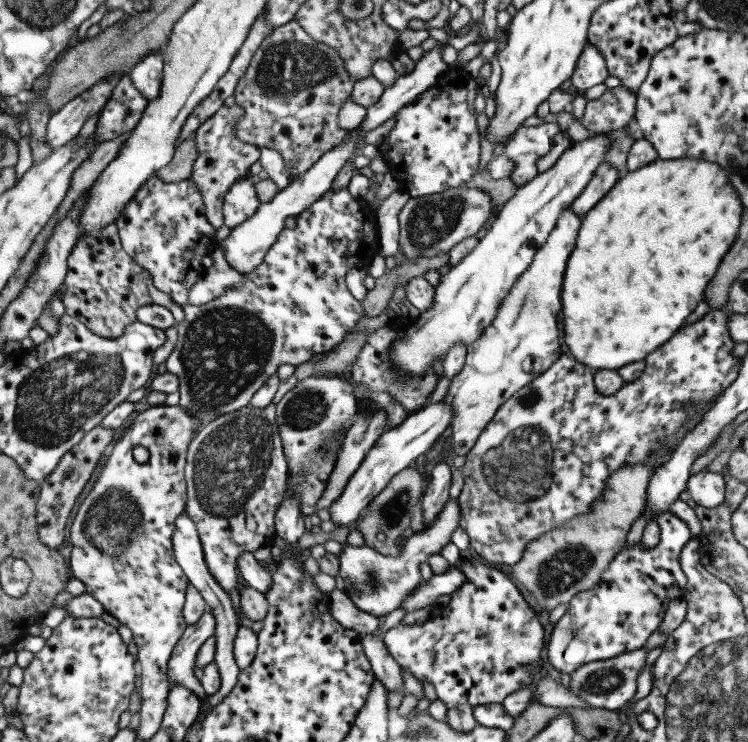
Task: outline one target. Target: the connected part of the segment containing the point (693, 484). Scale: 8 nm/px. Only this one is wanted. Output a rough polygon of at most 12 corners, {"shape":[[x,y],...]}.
{"shape":[[724,473],[689,476],[686,491],[696,504],[724,502]]}

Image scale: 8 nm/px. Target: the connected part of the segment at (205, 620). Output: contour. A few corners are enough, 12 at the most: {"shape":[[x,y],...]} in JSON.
{"shape":[[207,608],[187,625],[168,660],[168,681],[206,702],[194,670],[200,646],[214,636],[216,619]]}

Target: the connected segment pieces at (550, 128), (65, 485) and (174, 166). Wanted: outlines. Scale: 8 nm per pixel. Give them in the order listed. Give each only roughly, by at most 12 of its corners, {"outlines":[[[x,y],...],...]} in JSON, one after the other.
{"outlines":[[[554,122],[520,126],[503,154],[518,188],[540,172],[538,159],[561,131]],[[100,425],[39,482],[42,544],[56,549],[115,430]],[[192,136],[178,144],[156,175],[168,183],[190,178],[198,148]]]}

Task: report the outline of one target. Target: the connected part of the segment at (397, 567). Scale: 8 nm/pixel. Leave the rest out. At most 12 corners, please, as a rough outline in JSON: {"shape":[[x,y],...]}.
{"shape":[[449,497],[400,555],[343,543],[336,587],[387,616],[422,585],[420,564],[462,518]]}

